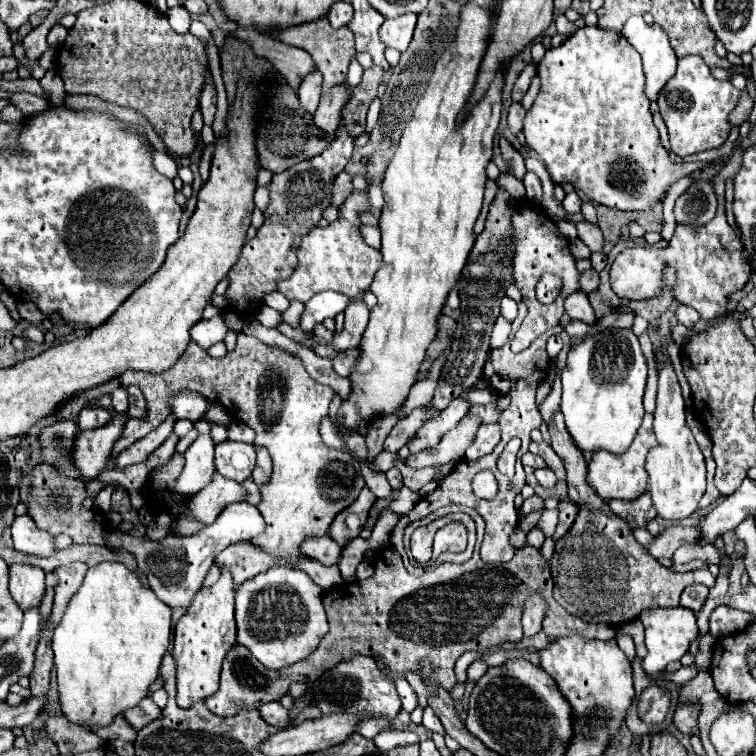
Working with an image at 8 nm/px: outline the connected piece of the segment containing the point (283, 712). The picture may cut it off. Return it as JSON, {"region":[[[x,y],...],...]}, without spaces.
{"region":[[[278,701],[268,703],[268,705],[262,705],[258,711],[260,711],[262,719],[264,719],[268,725],[286,727],[286,723],[288,723],[288,709],[284,709]]]}

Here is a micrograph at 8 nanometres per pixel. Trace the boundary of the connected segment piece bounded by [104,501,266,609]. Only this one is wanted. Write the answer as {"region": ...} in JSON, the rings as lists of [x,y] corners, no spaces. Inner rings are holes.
{"region":[[[232,503],[228,505],[218,519],[204,527],[202,533],[196,533],[196,537],[164,537],[160,541],[150,541],[150,539],[138,539],[138,537],[130,537],[122,531],[106,531],[104,533],[104,545],[106,547],[124,547],[130,553],[136,555],[138,559],[138,569],[146,575],[148,585],[152,587],[152,591],[162,597],[162,601],[170,607],[182,607],[188,609],[192,605],[194,595],[200,591],[210,565],[214,563],[214,557],[226,549],[232,543],[238,541],[248,541],[254,539],[258,535],[262,535],[266,529],[264,517],[260,515],[260,511],[250,505],[250,503]],[[168,561],[176,561],[178,563],[178,573],[172,575],[168,569]]]}

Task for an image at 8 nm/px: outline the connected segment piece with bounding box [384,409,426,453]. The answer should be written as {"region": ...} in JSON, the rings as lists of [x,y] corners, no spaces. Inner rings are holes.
{"region":[[[416,409],[408,417],[398,421],[394,425],[394,429],[390,431],[390,437],[386,437],[386,441],[384,441],[384,451],[398,453],[408,443],[412,433],[416,433],[416,429],[420,429],[420,425],[424,425],[424,421],[426,421],[426,415],[422,409]]]}

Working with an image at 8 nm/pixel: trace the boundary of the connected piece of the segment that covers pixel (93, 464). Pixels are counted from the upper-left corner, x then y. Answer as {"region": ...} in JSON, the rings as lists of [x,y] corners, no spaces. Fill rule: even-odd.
{"region":[[[116,413],[106,425],[82,431],[80,437],[76,437],[76,465],[84,477],[94,479],[104,469],[126,421],[126,413]]]}

